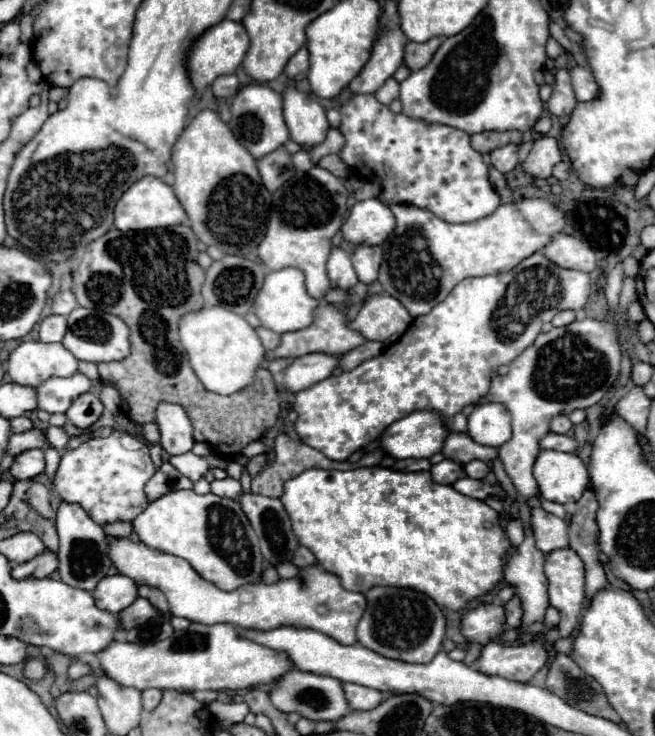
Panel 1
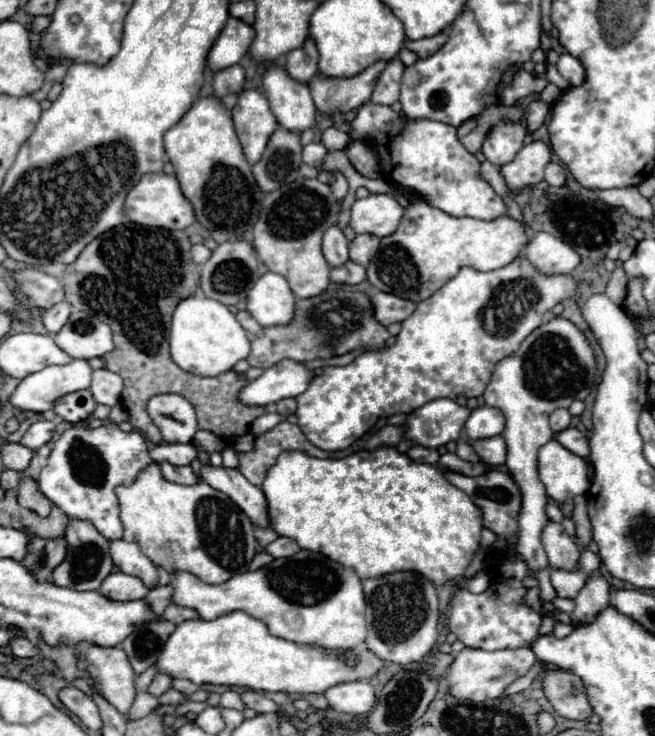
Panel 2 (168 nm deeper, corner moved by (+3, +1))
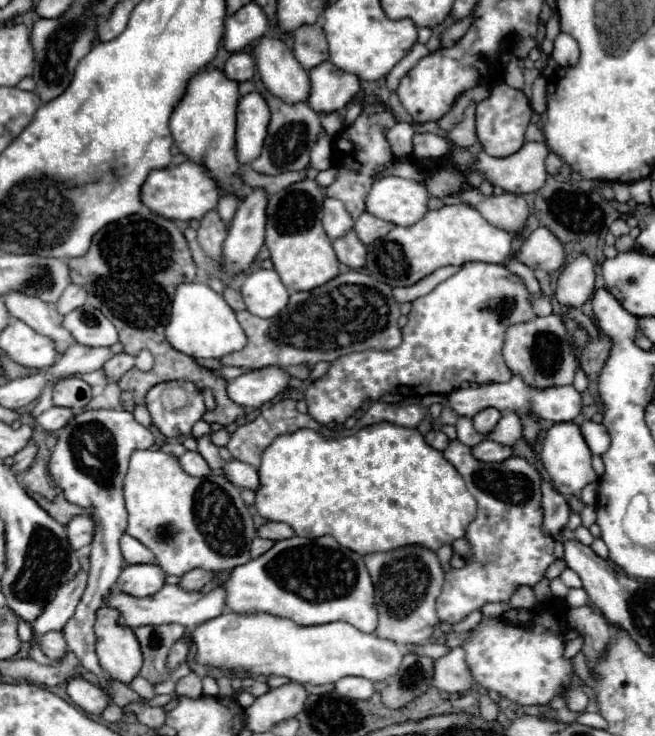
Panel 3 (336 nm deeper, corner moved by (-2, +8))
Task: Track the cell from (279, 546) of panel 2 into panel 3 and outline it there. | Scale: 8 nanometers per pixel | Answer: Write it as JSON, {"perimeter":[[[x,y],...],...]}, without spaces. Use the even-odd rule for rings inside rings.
{"perimeter":[[[268,521],[266,525],[262,525],[262,527],[258,529],[258,535],[264,537],[264,539],[282,541],[282,539],[294,537],[294,531],[292,531],[286,523],[274,523],[274,521]]]}

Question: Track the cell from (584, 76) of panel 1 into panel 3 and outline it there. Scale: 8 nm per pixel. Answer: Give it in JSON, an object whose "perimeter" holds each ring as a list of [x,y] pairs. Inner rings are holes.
{"perimeter":[[[560,33],[554,41],[554,51],[552,51],[552,57],[556,59],[556,63],[560,67],[572,67],[578,63],[580,59],[580,49],[578,49],[578,43],[566,35],[566,33]]]}

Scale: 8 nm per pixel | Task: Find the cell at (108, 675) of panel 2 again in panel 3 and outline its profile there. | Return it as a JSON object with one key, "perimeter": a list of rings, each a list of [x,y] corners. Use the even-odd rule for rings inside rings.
{"perimeter":[[[100,607],[96,617],[96,655],[110,679],[128,685],[142,669],[142,653],[132,629],[118,625],[118,611]]]}

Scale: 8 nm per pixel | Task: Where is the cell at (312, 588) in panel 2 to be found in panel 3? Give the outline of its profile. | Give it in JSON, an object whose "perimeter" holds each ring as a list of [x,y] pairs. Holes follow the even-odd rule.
{"perimeter":[[[292,537],[290,541],[276,541],[276,545],[258,559],[248,561],[246,565],[234,567],[220,587],[226,591],[226,607],[236,613],[274,613],[278,617],[292,619],[296,625],[322,625],[332,621],[346,621],[362,633],[374,633],[378,625],[378,613],[374,609],[374,585],[366,571],[364,559],[338,545],[334,537],[304,539]]]}

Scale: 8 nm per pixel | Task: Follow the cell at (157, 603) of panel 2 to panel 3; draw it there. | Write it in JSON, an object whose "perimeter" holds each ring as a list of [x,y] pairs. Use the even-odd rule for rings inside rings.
{"perimeter":[[[194,569],[194,571],[188,571],[188,573],[184,573],[182,577],[180,577],[180,587],[184,589],[184,591],[200,591],[210,579],[212,579],[212,575],[214,573],[206,573],[206,571],[202,571],[202,569]]]}

